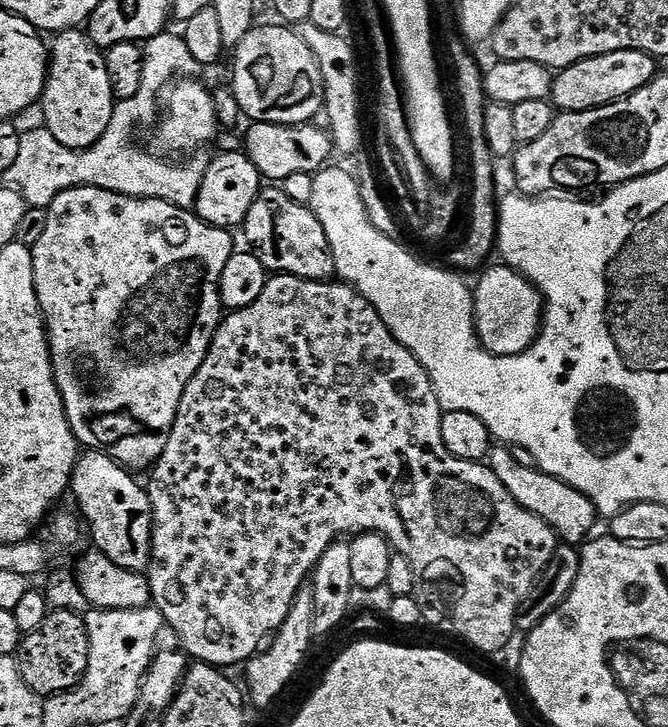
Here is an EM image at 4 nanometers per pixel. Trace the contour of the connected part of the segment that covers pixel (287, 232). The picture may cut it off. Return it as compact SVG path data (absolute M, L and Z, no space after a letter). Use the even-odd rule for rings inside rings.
M268 186L250 206L242 225L242 233L249 240L251 251L256 253L262 266L269 273L281 276L297 276L303 280L332 280L336 276L334 254L322 230L322 222L307 204L290 202L286 194L276 186Z

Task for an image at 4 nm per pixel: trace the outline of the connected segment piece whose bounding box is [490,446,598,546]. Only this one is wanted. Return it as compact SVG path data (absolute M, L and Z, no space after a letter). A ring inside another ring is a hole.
M504 446L491 449L490 467L492 473L498 478L498 482L502 482L506 490L510 490L510 498L514 498L518 506L530 510L530 514L542 518L542 522L549 524L565 545L583 545L595 533L592 531L596 528L598 513L594 502L590 502L586 494L574 490L574 486L566 486L566 482L541 472L537 467L522 466L522 462L518 462L512 451Z

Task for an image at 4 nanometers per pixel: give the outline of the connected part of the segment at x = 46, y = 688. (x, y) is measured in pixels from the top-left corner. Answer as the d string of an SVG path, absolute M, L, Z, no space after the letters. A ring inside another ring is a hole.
M49 611L44 624L21 639L18 649L21 677L29 690L41 698L58 695L79 686L80 680L86 674L89 655L90 642L83 615Z

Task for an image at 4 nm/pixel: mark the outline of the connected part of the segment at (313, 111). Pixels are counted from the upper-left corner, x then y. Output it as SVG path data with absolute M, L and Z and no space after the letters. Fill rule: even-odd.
M268 24L265 28L260 26L253 26L251 30L242 38L239 45L234 49L234 55L236 55L236 65L232 68L232 92L236 95L236 104L245 112L249 117L247 118L252 122L259 122L261 124L306 124L315 121L321 115L324 107L324 88L322 74L319 72L319 64L315 60L314 54L311 53L310 47L306 46L306 42L299 37L296 30L293 30L288 26L279 26L275 28L274 25Z

